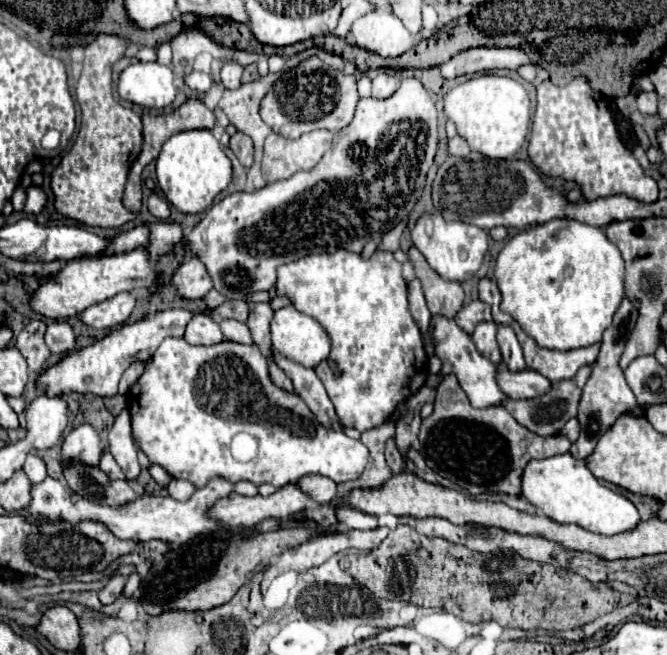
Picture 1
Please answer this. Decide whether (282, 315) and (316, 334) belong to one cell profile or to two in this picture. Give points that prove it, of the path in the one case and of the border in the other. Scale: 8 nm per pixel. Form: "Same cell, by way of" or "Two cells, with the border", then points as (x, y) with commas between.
Same cell, by way of (305, 331)

